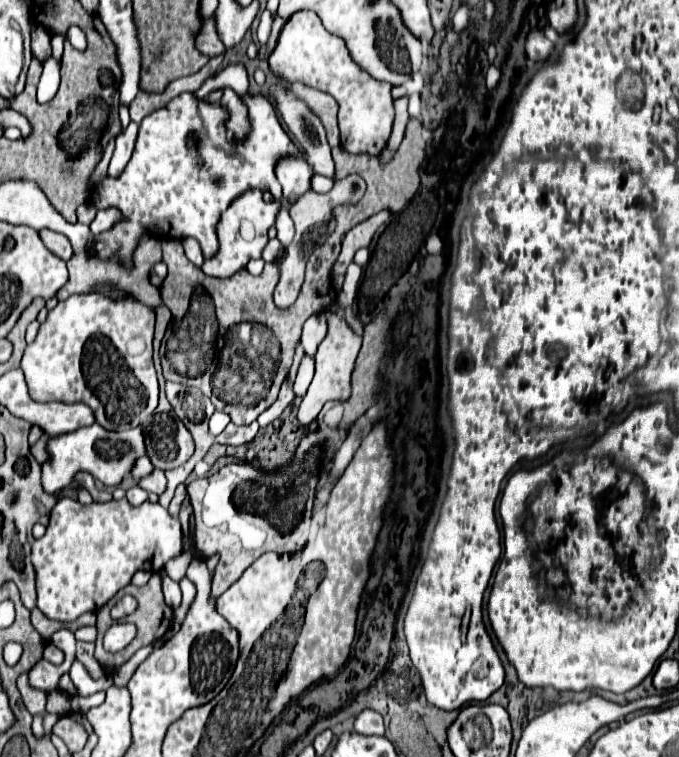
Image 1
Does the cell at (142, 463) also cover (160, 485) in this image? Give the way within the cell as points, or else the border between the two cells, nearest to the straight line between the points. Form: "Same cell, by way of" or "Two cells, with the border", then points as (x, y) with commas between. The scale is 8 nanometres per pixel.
Two cells, with the border (136, 483), (139, 482), (142, 478), (144, 478), (144, 476), (148, 476), (148, 474), (150, 474), (150, 472), (152, 472), (154, 468)

